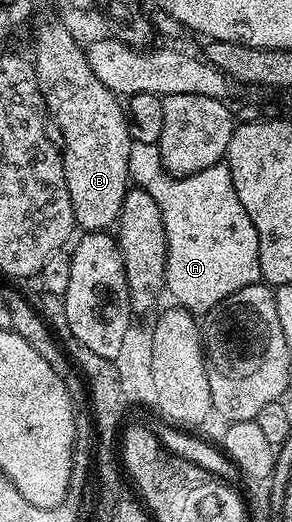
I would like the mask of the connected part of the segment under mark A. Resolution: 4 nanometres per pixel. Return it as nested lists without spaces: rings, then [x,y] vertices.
[[[133,140],[128,154],[128,172],[131,183],[144,186],[162,209],[167,240],[164,288],[174,295],[175,305],[195,314],[205,314],[224,298],[236,294],[236,290],[244,290],[244,286],[252,286],[262,280],[258,231],[256,226],[252,226],[252,218],[248,218],[248,210],[240,206],[236,186],[232,186],[231,170],[224,162],[203,168],[192,175],[176,177],[164,168],[157,145]]]

